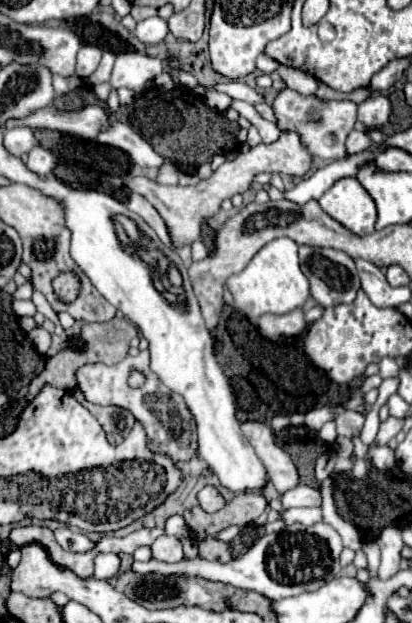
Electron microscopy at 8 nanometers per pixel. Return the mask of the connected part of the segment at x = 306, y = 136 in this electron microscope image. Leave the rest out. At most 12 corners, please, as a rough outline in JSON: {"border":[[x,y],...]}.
{"border":[[293,89],[273,103],[281,131],[321,159],[343,159],[357,121],[351,101]]}

